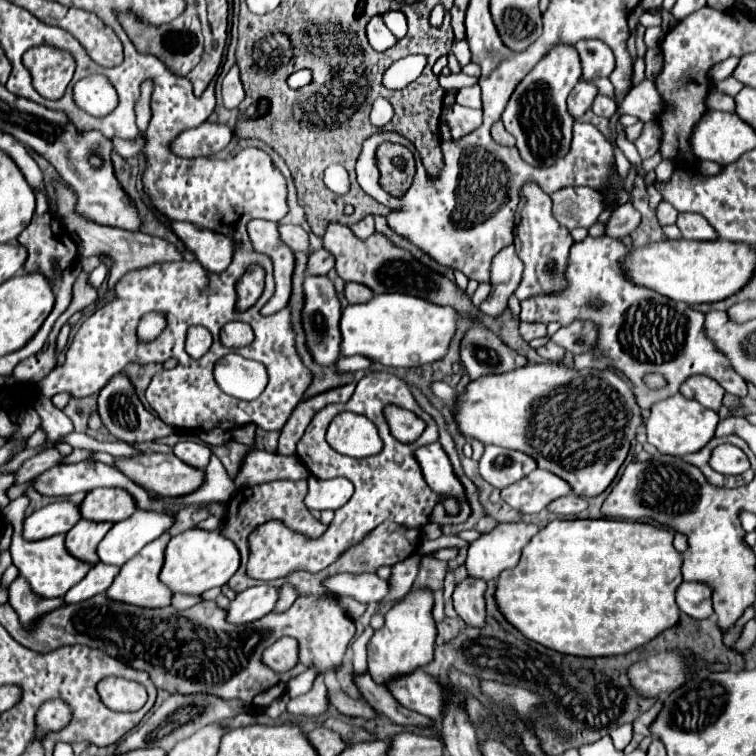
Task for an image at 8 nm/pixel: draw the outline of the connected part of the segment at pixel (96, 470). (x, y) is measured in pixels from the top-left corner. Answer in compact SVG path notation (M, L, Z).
M84 460L84 462L78 462L78 464L62 464L62 466L54 466L46 472L42 472L40 476L36 476L32 480L32 488L42 494L42 496L72 496L76 492L90 492L94 488L124 488L128 490L136 502L138 502L138 508L142 510L156 510L156 512L168 512L164 510L164 504L166 500L158 500L158 502L152 502L148 492L140 486L136 486L130 478L126 478L116 466L108 466L108 464L102 464L102 462L96 462L96 460Z

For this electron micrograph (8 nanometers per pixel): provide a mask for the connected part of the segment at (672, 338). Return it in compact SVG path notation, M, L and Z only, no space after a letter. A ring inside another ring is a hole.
M600 236L600 238L586 238L576 242L570 250L570 270L566 270L568 278L568 292L548 294L548 296L534 296L522 304L520 320L522 322L560 322L570 324L574 318L592 320L600 328L600 342L598 352L574 356L574 370L582 368L596 368L596 370L616 370L624 374L630 382L630 390L634 390L634 398L638 398L638 406L648 410L654 402L670 398L678 392L680 384L692 374L706 374L714 378L726 392L744 398L746 396L746 382L742 376L734 372L730 360L714 346L714 342L704 332L704 314L694 310L688 304L674 302L664 298L652 290L636 286L622 276L622 258L626 256L628 248L622 240ZM592 300L602 302L598 308L592 306ZM660 372L668 380L666 388L662 390L648 390L642 382L644 374Z

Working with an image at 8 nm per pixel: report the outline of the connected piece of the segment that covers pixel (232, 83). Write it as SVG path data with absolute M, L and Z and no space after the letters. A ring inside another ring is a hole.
M234 64L222 82L222 102L224 102L224 108L230 110L230 108L236 108L242 100L244 100L244 90L242 90L238 66Z

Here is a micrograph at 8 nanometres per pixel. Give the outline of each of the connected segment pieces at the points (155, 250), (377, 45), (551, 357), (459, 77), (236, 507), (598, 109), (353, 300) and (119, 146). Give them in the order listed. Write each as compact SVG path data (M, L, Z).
M52 180L54 192L56 192L56 202L58 202L58 218L62 222L62 226L68 232L74 232L80 236L80 248L78 248L78 256L80 258L88 258L88 256L106 256L112 260L110 272L108 272L108 288L113 289L116 282L138 268L146 268L150 264L158 264L158 262L178 262L182 260L182 254L176 250L176 246L172 246L170 242L158 238L158 236L150 236L144 232L128 232L122 228L114 228L114 226L100 226L92 220L86 220L84 216L80 216L76 212L76 194L70 186L66 186L64 182Z
M374 16L368 22L368 42L374 50L388 50L390 46L396 44L396 36L388 30L382 16Z
M550 340L546 346L538 348L536 352L538 352L544 360L548 360L548 362L560 362L560 360L564 358L564 352L566 352L566 350L562 350L560 346L556 346L556 344Z
M460 72L458 74L450 73L447 76L440 75L439 83L441 87L446 91L452 88L459 90L460 88L478 84L478 78L468 76L464 74L463 72Z
M276 480L276 482L268 482L268 484L260 484L260 486L240 488L240 490L232 496L232 500L230 500L228 506L226 506L226 512L228 512L228 514L226 514L226 522L224 522L222 534L224 534L226 538L230 538L230 540L238 546L238 550L240 550L240 554L242 554L242 564L240 564L238 572L234 574L234 578L230 578L230 582L228 582L234 592L242 592L242 590L246 590L246 588L250 588L250 586L258 586L258 584L260 584L258 580L254 580L254 578L250 578L250 576L246 574L246 564L248 564L248 556L250 556L248 536L250 536L258 526L262 526L262 524L266 524L266 522L270 522L270 520L278 520L278 522L282 522L286 528L290 528L290 530L294 530L294 532L298 532L298 534L302 534L302 536L306 536L306 538L320 538L320 536L326 532L326 526L324 526L320 520L316 520L316 518L308 512L308 508L304 506L304 496L306 496L306 492L308 492L308 484L306 484L306 482Z
M598 94L592 102L592 112L596 116L604 116L604 118L612 118L616 112L616 102L610 96L602 96Z
M348 282L348 284L344 284L344 296L350 304L362 304L362 302L368 302L374 294L370 292L370 288L366 290L366 286L362 286L362 284Z
M142 137L136 138L136 140L120 140L120 138L114 138L112 142L114 142L114 148L118 150L118 154L124 156L124 158L138 156L142 152L142 146L146 144Z

